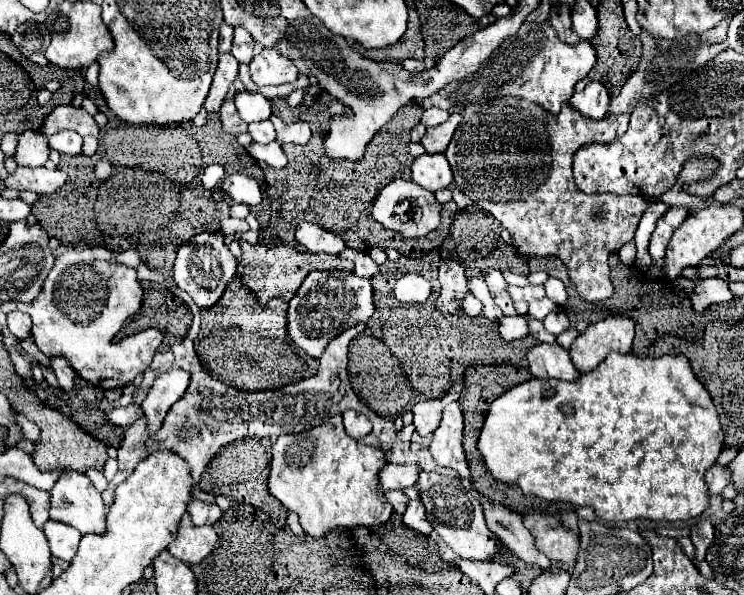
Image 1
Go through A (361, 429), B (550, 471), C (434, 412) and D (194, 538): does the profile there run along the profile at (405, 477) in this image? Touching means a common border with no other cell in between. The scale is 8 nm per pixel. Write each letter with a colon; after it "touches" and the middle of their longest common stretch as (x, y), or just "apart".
A: apart
B: apart
C: apart
D: apart

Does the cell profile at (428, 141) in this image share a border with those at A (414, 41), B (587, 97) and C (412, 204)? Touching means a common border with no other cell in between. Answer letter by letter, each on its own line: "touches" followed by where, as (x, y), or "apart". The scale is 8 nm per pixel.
A: apart
B: apart
C: apart

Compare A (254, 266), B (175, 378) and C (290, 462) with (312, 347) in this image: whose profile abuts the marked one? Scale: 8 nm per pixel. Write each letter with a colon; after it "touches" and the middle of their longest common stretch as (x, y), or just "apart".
A: touches (318, 270)
B: apart
C: apart

